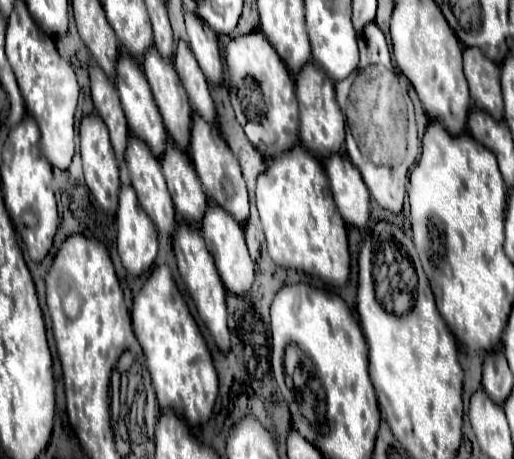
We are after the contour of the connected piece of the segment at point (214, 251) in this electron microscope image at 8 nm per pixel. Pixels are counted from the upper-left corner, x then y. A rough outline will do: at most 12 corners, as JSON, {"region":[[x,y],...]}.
{"region":[[209,204],[201,222],[219,278],[245,296],[255,270],[243,228]]}

